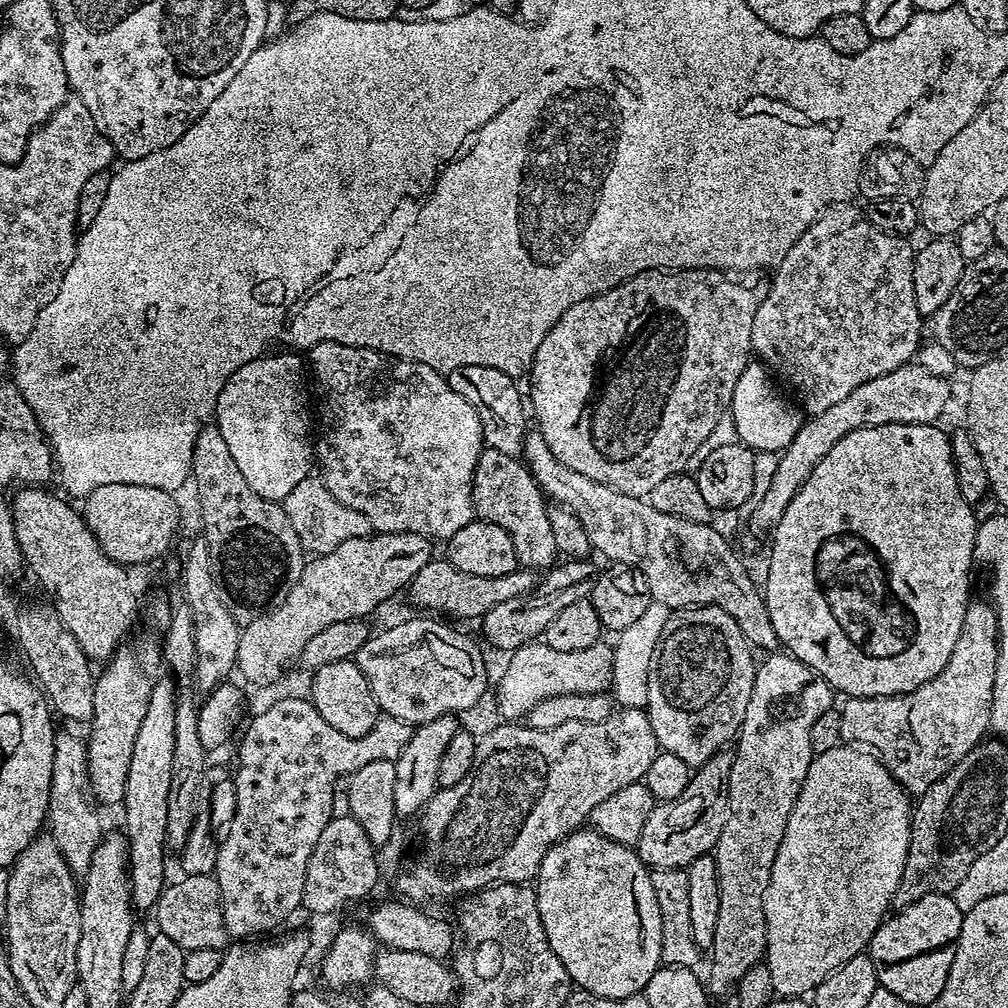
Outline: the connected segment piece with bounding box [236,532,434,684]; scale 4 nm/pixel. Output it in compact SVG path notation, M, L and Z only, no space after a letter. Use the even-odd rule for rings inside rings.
M376 532L371 536L350 538L342 542L342 546L334 546L334 550L321 556L313 555L305 563L298 582L294 582L284 601L240 628L236 660L239 674L241 672L252 684L274 683L283 674L288 660L295 661L299 658L302 646L306 646L306 642L310 642L314 634L326 630L330 622L364 620L379 604L386 603L395 592L400 592L403 588L405 591L411 585L414 574L418 574L418 570L422 570L422 566L426 566L426 562L433 555L432 547L433 541L422 534Z

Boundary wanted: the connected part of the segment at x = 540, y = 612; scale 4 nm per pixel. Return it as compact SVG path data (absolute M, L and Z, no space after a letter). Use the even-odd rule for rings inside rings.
M565 559L543 573L536 587L525 596L510 598L510 602L502 602L494 606L482 618L484 636L496 648L501 648L504 654L511 654L523 644L531 644L537 638L543 637L544 628L550 626L554 614L570 606L570 602L578 602L591 597L592 587L598 575L598 568L591 564L591 559Z

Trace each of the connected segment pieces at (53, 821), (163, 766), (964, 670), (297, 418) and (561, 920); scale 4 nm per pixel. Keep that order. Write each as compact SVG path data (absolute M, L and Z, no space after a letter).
M71 730L57 731L54 738L54 770L50 774L50 798L48 799L48 814L46 828L57 843L58 850L75 874L87 872L90 862L94 858L94 850L102 839L100 832L100 816L96 813L97 805L90 795L88 787L88 746L85 737L76 736Z
M157 679L150 690L150 702L146 702L146 715L138 726L138 738L134 738L134 751L130 753L130 770L126 774L126 790L122 801L124 824L128 827L126 839L129 844L128 875L132 882L132 902L137 909L155 909L161 892L166 887L164 880L164 852L166 853L166 802L170 802L170 774L174 774L174 712L178 685L175 679Z
M988 602L969 603L966 618L962 622L962 634L954 645L954 654L950 654L950 662L946 662L942 674L930 678L930 682L906 694L878 698L853 696L845 699L844 708L839 709L842 718L842 741L853 746L863 746L875 753L904 791L918 798L926 790L930 790L934 782L938 782L954 766L958 766L958 762L962 762L962 758L966 758L966 754L970 754L970 750L977 748L985 739L992 722L994 674L998 666L999 649L1000 627L996 609Z
M265 354L254 358L254 362L246 362L222 386L222 394L216 399L214 423L219 428L222 438L226 438L226 446L238 470L246 477L250 490L255 490L263 500L283 502L309 476L314 468L314 412L308 409L310 400L310 384L306 379L306 364L299 355L272 356Z
M581 827L569 836L564 837L563 840L558 841L557 844L549 846L540 863L540 869L536 871L534 887L536 901L538 902L538 914L542 918L542 926L550 950L554 950L554 954L558 954L558 962L562 962L562 966L566 966L566 974L570 974L573 985L579 991L589 992L598 998L630 998L643 993L644 988L650 982L650 978L654 978L654 974L662 966L660 958L662 954L662 914L658 914L658 898L654 898L652 872L648 865L641 862L640 855L636 853L635 847L614 842L591 827Z

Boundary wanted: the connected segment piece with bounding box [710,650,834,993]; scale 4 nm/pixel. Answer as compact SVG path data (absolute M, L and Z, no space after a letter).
M784 650L765 656L768 657L761 659L756 669L746 718L742 719L739 735L734 740L728 817L714 849L721 897L710 951L713 993L724 992L727 988L729 991L742 974L761 963L765 955L768 946L764 913L766 886L790 810L794 810L794 802L813 758L810 726L834 704L834 690L797 656Z

